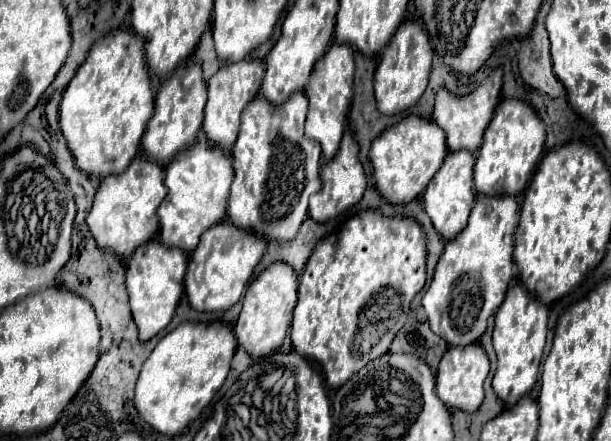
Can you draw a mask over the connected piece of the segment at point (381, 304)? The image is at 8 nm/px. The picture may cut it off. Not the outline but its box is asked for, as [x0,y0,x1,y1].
[293,210,427,388]

